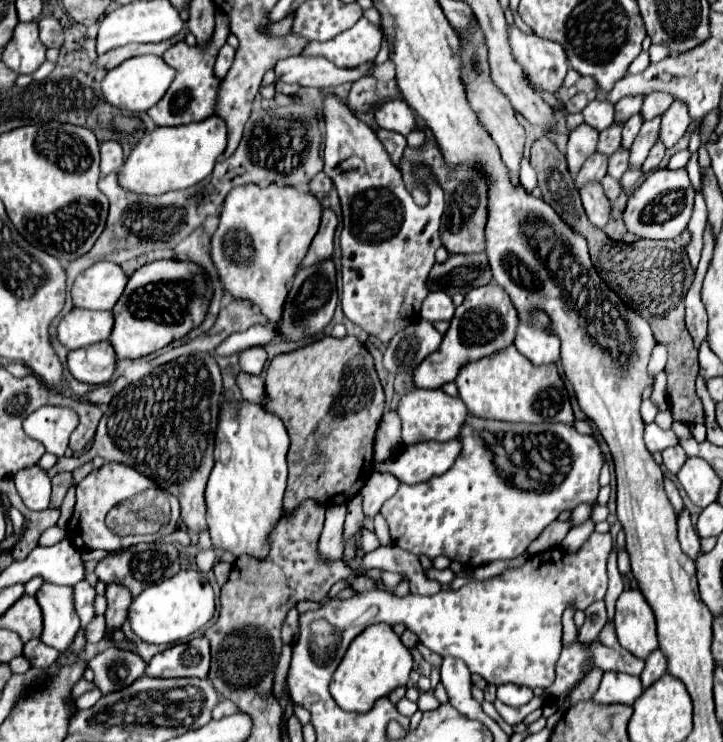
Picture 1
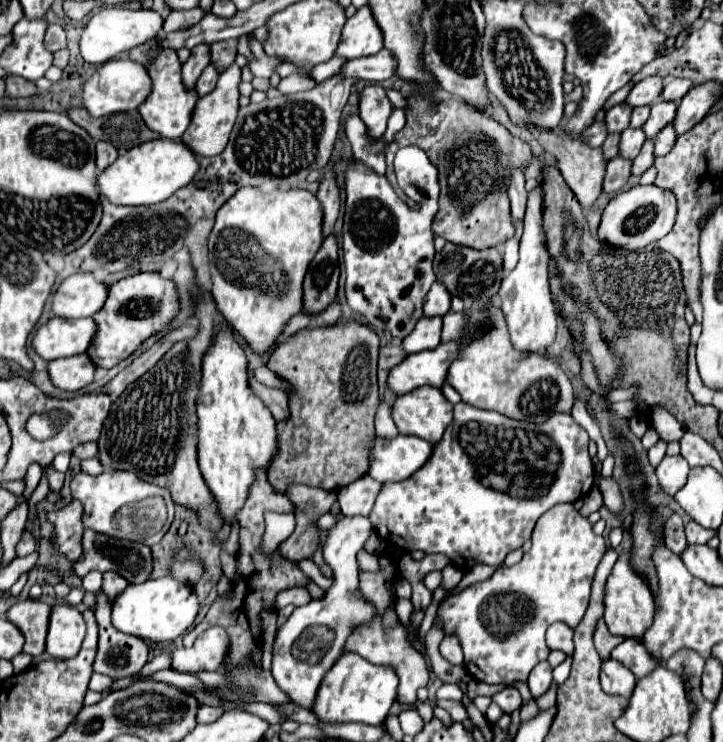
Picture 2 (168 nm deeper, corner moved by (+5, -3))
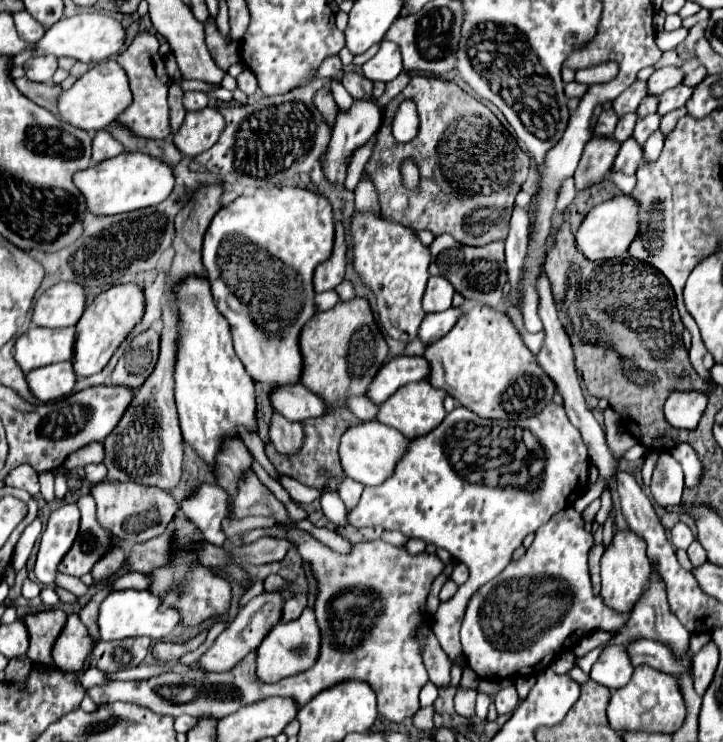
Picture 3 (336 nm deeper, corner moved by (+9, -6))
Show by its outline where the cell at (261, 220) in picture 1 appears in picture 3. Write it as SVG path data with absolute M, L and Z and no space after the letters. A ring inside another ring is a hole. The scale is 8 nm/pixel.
M272 188L256 190L252 196L240 196L232 204L218 210L204 236L204 268L212 286L214 302L220 314L228 320L234 350L246 372L266 394L284 384L298 384L302 374L300 330L316 314L314 304L314 268L326 262L334 246L332 204L326 196L306 188Z

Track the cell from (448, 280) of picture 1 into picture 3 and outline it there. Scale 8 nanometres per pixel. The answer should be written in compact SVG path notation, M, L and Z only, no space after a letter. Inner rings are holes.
M442 234L434 238L428 250L432 254L432 262L430 262L432 276L444 276L446 280L450 280L456 292L460 292L466 300L484 302L492 308L500 304L502 288L508 280L506 266L504 266L504 242L492 242L480 248L472 248L456 242L450 234Z

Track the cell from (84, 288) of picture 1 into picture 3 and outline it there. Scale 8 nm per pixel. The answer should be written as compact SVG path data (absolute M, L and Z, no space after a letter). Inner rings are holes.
M76 282L50 286L34 304L32 324L40 328L74 326L86 308L84 288Z

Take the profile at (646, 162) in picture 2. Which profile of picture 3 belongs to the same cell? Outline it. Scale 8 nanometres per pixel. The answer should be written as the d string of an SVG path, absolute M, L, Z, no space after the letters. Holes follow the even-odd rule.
M656 130L644 144L644 160L654 160L660 156L660 150L664 146L664 134Z

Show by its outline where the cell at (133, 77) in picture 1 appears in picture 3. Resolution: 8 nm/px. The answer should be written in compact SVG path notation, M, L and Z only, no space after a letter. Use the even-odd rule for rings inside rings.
M104 60L96 64L92 70L88 70L82 78L78 78L68 90L62 90L56 104L58 104L58 116L64 122L86 132L98 132L106 128L110 122L114 122L114 118L124 108L128 108L130 102L132 102L132 92L124 70L114 60Z

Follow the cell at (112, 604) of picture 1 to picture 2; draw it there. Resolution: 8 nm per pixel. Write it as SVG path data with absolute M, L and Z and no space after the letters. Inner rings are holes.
M104 573L102 591L104 591L104 595L108 595L110 603L114 603L116 595L120 595L120 591L124 591L124 587L128 587L128 583L120 575L116 575L116 573Z

